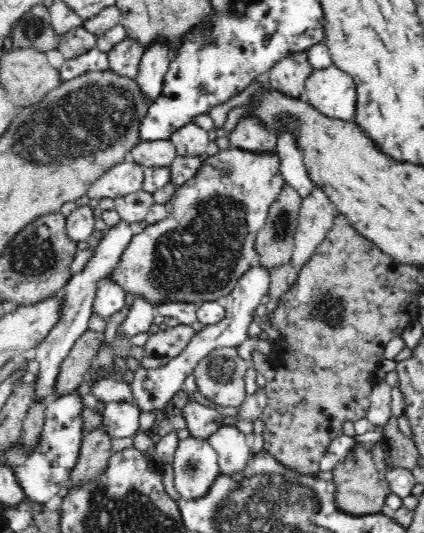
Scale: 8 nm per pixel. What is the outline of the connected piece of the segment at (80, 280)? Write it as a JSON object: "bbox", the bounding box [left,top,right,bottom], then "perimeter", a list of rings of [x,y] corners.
{"bbox":[35,219,133,399],"perimeter":[[[120,219],[115,225],[107,227],[103,231],[103,237],[101,237],[99,245],[95,247],[95,253],[91,255],[91,259],[81,271],[72,274],[68,282],[62,287],[63,298],[60,305],[60,318],[55,322],[47,337],[36,347],[35,359],[40,363],[40,372],[35,383],[35,398],[52,399],[55,378],[60,372],[61,362],[69,355],[77,339],[85,331],[88,331],[88,321],[93,313],[93,301],[95,301],[97,284],[103,278],[109,277],[115,271],[115,267],[119,267],[119,261],[133,237],[130,223],[123,219]]]}

